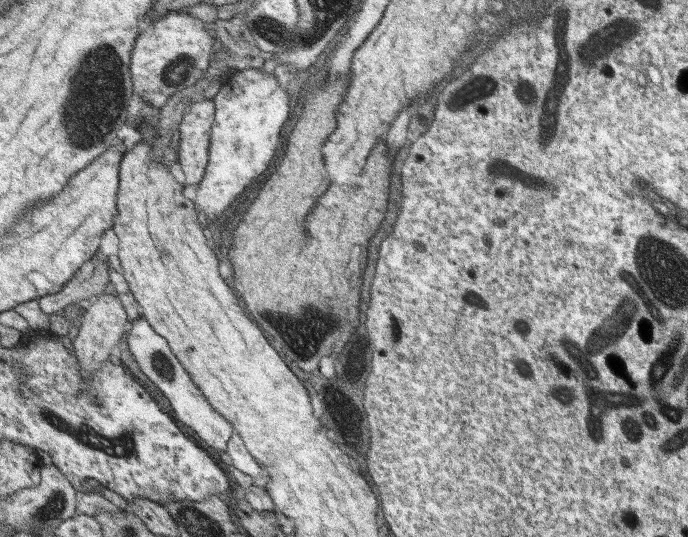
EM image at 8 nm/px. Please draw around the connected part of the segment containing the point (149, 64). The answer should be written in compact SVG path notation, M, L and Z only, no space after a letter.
M168 11L160 19L148 21L145 31L138 33L130 54L130 77L133 82L133 92L153 90L160 92L164 98L174 92L189 87L203 77L208 67L214 38L206 29L206 22L188 15L185 11Z

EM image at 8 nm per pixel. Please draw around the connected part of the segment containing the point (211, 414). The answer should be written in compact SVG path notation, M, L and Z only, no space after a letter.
M141 315L138 319L131 321L131 328L126 332L126 337L128 349L135 362L137 362L141 372L156 388L159 388L161 394L167 399L173 410L175 421L183 426L189 426L207 446L216 452L225 451L225 445L233 433L231 424L225 418L221 418L209 406L207 400L201 396L201 392L191 382L187 371L171 352L167 341L161 335L158 335Z

